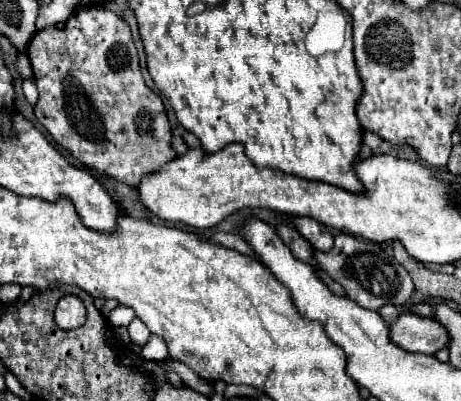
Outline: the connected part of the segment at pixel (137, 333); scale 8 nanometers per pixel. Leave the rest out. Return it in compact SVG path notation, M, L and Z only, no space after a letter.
M137 317L131 321L131 325L127 329L129 329L131 341L137 343L137 345L145 345L149 341L149 337L151 337L151 331L145 327L143 321L137 321Z

